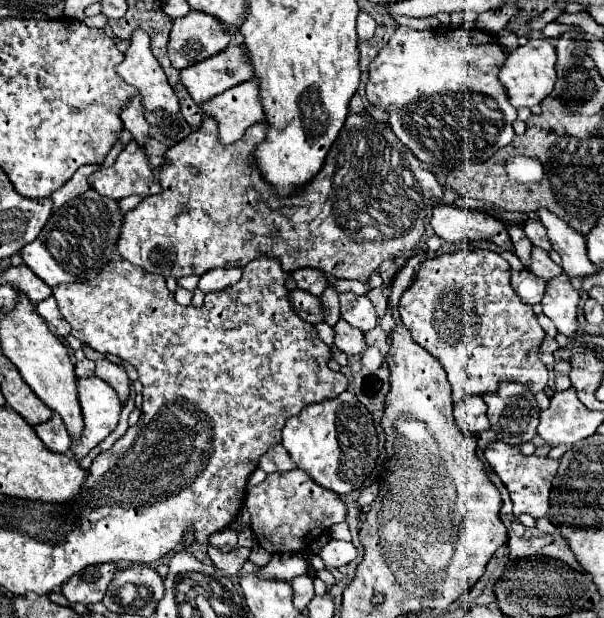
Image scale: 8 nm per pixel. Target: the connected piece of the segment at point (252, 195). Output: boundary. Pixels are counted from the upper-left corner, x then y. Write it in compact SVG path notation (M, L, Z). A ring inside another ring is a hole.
M361 112L361 114L349 114L339 138L335 140L335 144L331 146L331 152L321 168L321 174L317 174L311 184L303 186L297 194L293 196L287 196L287 198L279 198L265 182L263 178L259 176L259 170L253 166L253 150L259 142L263 142L265 138L265 132L267 132L267 124L265 122L259 122L259 124L253 124L251 128L247 128L247 132L243 134L241 140L233 142L231 146L223 146L219 140L217 140L217 130L215 130L215 120L213 118L205 118L203 124L193 130L185 140L177 142L175 146L171 146L167 152L165 152L165 162L163 166L159 166L157 170L153 170L155 178L161 182L163 186L163 192L157 194L157 196L147 196L143 198L137 208L133 208L131 212L127 212L123 216L123 226L121 226L121 234L119 234L119 240L117 240L117 250L119 254L129 260L131 264L135 266L141 266L143 270L151 272L151 274L161 274L163 278L181 278L181 276L189 276L189 274L195 274L195 276L201 276L205 272L209 272L211 268L231 268L231 266L237 266L237 268L243 268L247 262L259 258L259 256L269 256L269 258L277 258L281 262L281 270L283 272L295 272L299 268L315 268L315 270L321 270L329 276L335 276L335 278L347 278L347 280L359 280L359 282L365 282L385 260L397 256L399 252L405 252L405 250L413 250L417 246L417 242L421 240L423 232L425 232L425 216L427 214L421 214L419 212L419 192L425 200L435 200L435 198L441 198L443 196L443 190L439 186L439 182L435 180L435 176L411 154L411 150L407 150L397 138L395 134L391 134L391 128L387 124L379 124L373 120L371 114L367 112Z

